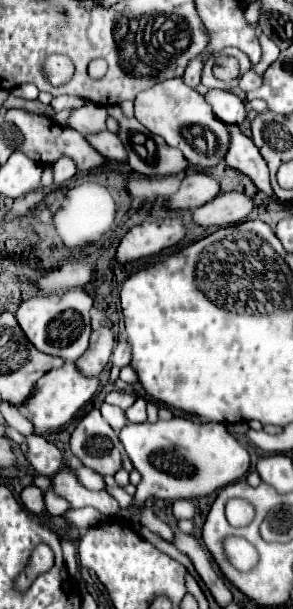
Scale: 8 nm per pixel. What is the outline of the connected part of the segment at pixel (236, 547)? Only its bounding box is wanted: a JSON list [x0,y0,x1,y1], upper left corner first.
[224,536,258,572]

